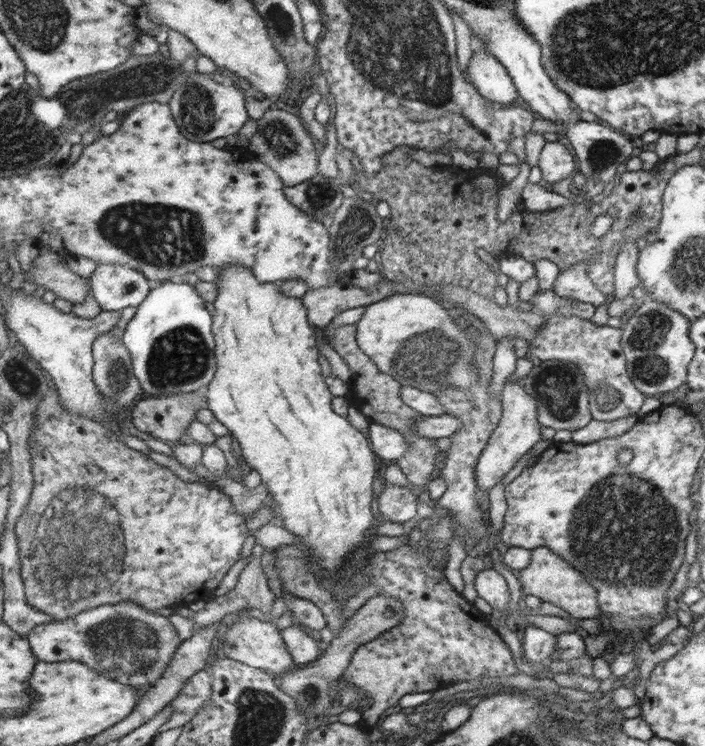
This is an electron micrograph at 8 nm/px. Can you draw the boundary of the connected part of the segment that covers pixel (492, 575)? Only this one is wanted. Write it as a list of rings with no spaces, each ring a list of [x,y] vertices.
[[[483,569],[475,575],[473,588],[476,596],[483,599],[490,608],[505,608],[509,602],[509,590],[505,580],[494,569]]]

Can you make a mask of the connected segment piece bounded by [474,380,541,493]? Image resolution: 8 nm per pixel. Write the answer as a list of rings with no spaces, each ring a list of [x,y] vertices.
[[[521,381],[505,383],[499,391],[502,397],[502,413],[501,420],[495,426],[490,434],[490,440],[487,441],[482,455],[478,458],[477,468],[474,470],[477,485],[487,492],[487,488],[493,486],[493,482],[499,482],[503,478],[503,474],[507,470],[513,468],[513,464],[527,452],[533,448],[533,444],[537,444],[541,440],[539,434],[539,422],[536,419],[535,400],[529,396],[521,385]]]

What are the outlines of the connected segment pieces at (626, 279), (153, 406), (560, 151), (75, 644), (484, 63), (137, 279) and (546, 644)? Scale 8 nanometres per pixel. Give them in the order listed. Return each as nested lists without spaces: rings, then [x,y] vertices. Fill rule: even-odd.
[[[628,239],[627,241],[622,241],[619,244],[619,250],[621,251],[618,254],[617,261],[615,261],[615,282],[614,282],[614,300],[618,298],[625,298],[631,294],[631,288],[638,286],[639,279],[637,278],[637,273],[635,270],[635,265],[637,261],[637,245],[635,245],[634,239]]]
[[[207,386],[193,392],[166,395],[165,397],[144,395],[130,411],[131,423],[140,432],[147,433],[153,438],[159,438],[165,443],[179,440],[188,434],[190,424],[197,420],[195,418],[197,410],[208,408],[206,392]]]
[[[547,141],[541,147],[536,166],[540,170],[540,178],[545,182],[555,183],[566,179],[573,172],[575,162],[573,156],[561,144]]]
[[[137,602],[99,606],[66,620],[36,626],[27,636],[35,656],[43,662],[81,661],[131,686],[158,681],[182,644],[169,616],[147,610]]]
[[[473,52],[467,63],[467,80],[494,106],[507,107],[517,98],[511,77],[501,63],[486,52]]]
[[[99,264],[89,278],[96,302],[105,310],[138,307],[153,289],[153,282],[130,266]]]
[[[532,624],[526,625],[521,637],[521,652],[534,667],[545,658],[551,659],[556,645],[556,635],[549,634]]]

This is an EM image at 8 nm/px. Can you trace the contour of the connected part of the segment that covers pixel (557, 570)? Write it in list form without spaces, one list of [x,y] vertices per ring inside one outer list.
[[[537,547],[530,550],[527,566],[519,571],[520,592],[522,596],[531,595],[540,602],[554,604],[575,619],[589,619],[597,617],[599,609],[598,592],[595,586],[585,579],[585,575],[575,570],[570,563],[559,557],[549,547]]]

